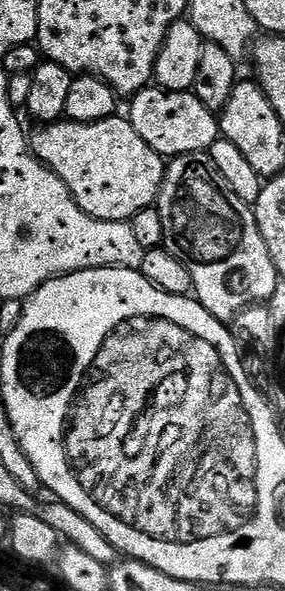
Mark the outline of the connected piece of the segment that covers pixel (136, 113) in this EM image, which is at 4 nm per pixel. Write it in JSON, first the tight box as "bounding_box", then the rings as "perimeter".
{"bounding_box":[126,88,220,160],"perimeter":[[[149,88],[131,95],[132,107],[126,117],[132,123],[134,132],[154,148],[165,159],[171,160],[179,154],[203,154],[211,151],[220,137],[220,123],[217,115],[198,100],[192,92],[174,92]]]}

